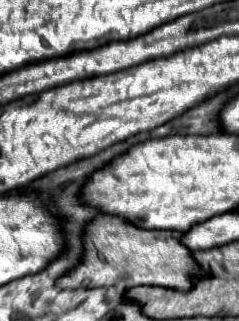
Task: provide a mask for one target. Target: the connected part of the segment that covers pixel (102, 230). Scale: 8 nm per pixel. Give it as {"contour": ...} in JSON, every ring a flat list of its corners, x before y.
{"contour":[[99,215,85,231,85,253,81,263,59,279,59,287,103,287,103,285,125,285,127,289,137,285,163,285,187,291,195,281,209,277,205,269,193,257,193,251,183,245,183,233,141,229,131,221,117,215]]}

